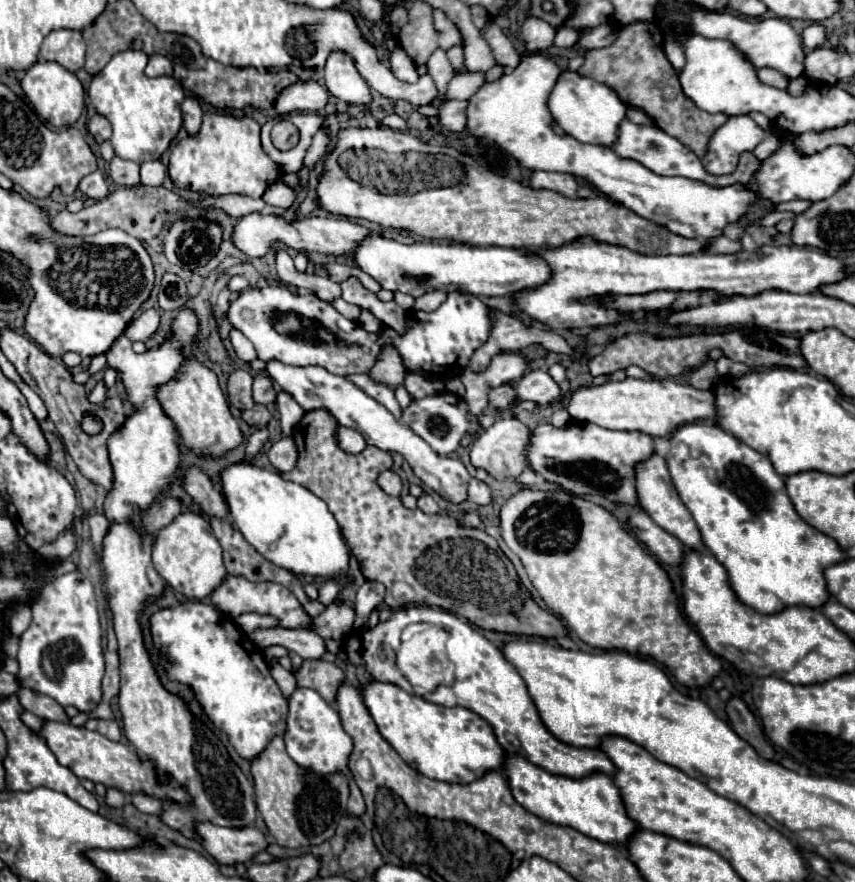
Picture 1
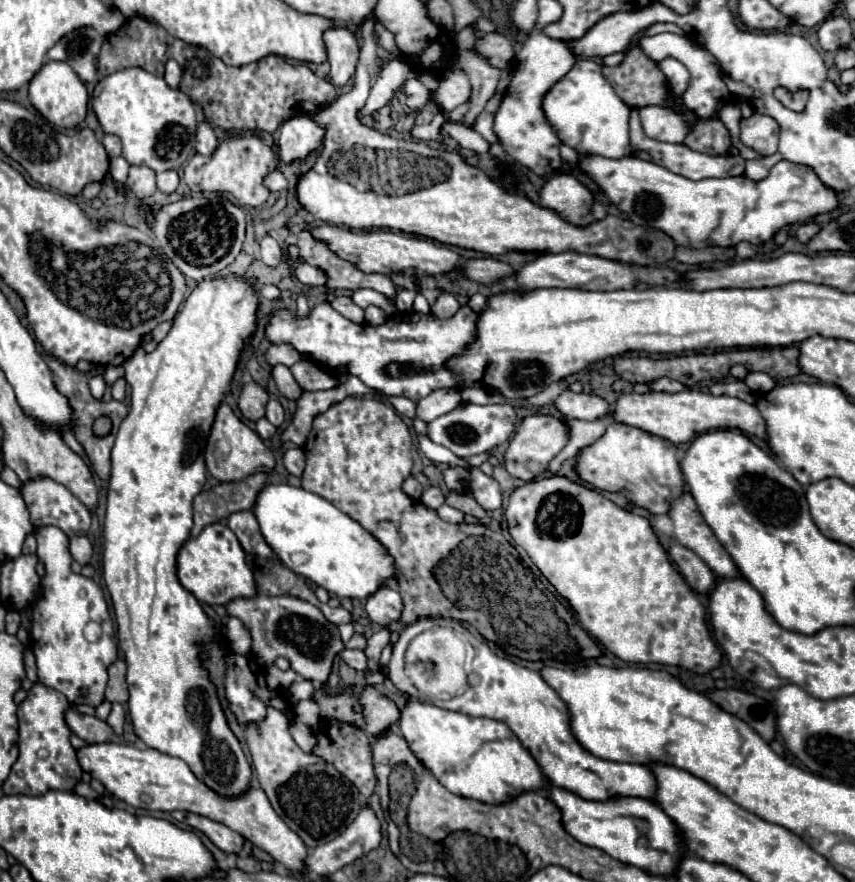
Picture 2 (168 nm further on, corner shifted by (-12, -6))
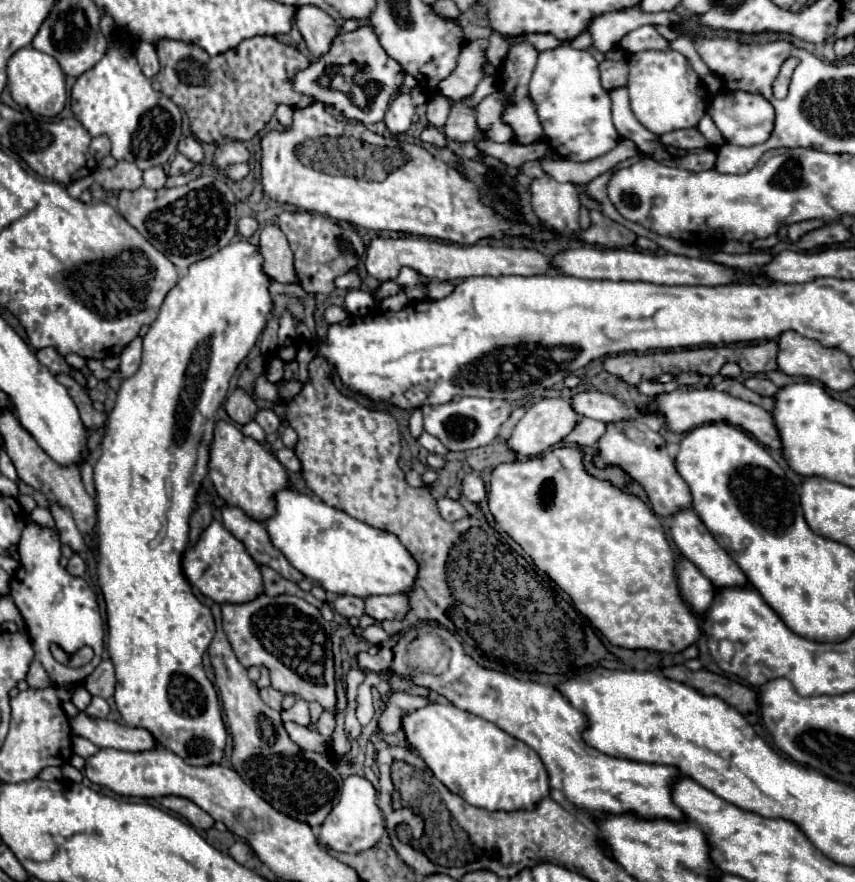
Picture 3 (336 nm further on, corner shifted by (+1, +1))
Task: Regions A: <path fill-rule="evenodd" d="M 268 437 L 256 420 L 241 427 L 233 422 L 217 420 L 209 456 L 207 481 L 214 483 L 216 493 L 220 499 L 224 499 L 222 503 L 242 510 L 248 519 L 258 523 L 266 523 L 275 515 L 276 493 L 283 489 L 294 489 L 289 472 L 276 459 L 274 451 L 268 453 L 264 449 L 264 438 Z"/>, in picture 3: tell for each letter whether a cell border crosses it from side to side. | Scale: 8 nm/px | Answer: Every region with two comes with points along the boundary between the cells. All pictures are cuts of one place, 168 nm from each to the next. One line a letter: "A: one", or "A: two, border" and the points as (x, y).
A: two, border (240, 427), (244, 435), (250, 436), (263, 444)

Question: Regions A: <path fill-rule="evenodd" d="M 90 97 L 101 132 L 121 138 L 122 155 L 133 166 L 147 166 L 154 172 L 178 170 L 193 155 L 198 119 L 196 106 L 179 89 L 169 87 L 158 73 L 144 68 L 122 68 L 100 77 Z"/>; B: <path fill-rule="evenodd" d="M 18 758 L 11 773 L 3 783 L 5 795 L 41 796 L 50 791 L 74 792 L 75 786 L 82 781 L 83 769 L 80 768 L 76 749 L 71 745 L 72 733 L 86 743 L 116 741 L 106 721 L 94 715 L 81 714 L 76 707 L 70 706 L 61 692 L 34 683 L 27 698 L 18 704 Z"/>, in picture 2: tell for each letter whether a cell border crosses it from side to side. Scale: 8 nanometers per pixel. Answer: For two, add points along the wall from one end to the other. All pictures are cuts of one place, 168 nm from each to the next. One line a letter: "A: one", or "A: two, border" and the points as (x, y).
A: one
B: two, border (70, 706), (64, 711), (64, 719), (71, 733)

